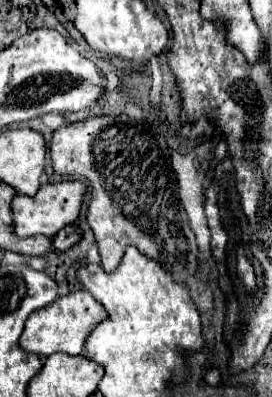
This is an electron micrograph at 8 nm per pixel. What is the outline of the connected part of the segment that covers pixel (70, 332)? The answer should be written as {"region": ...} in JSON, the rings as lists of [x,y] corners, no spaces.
{"region":[[[76,290],[66,296],[56,298],[50,306],[40,308],[32,312],[26,320],[26,328],[20,338],[20,346],[26,352],[34,352],[38,356],[50,356],[56,352],[66,352],[66,354],[82,354],[84,342],[92,328],[100,324],[104,318],[108,318],[108,312],[88,290]]]}

